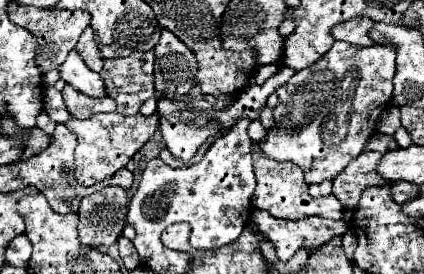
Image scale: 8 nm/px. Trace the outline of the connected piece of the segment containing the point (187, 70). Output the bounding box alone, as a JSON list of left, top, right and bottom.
[155,29,197,97]

